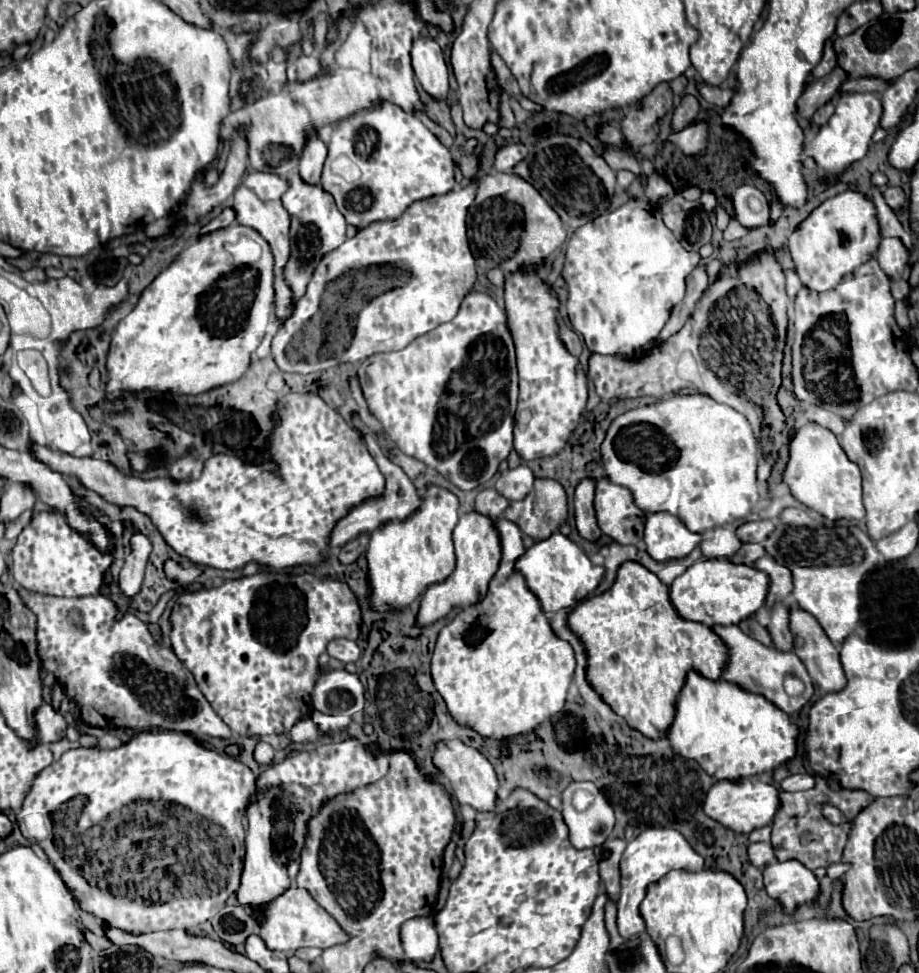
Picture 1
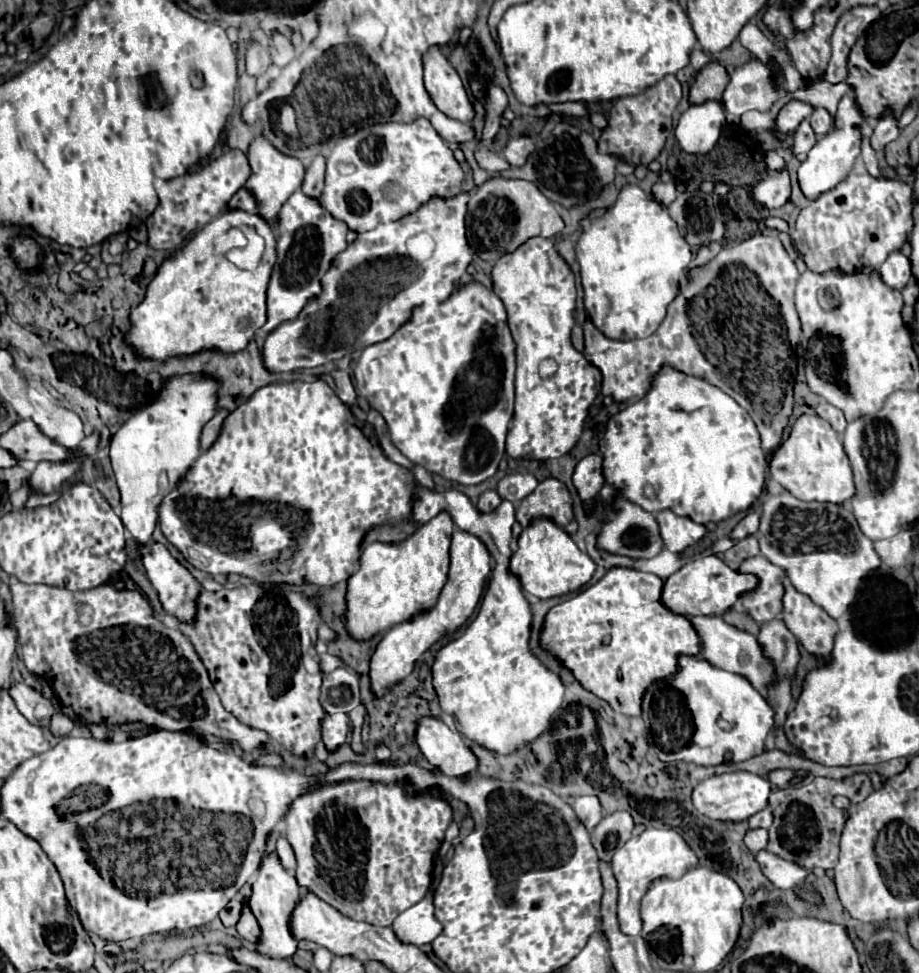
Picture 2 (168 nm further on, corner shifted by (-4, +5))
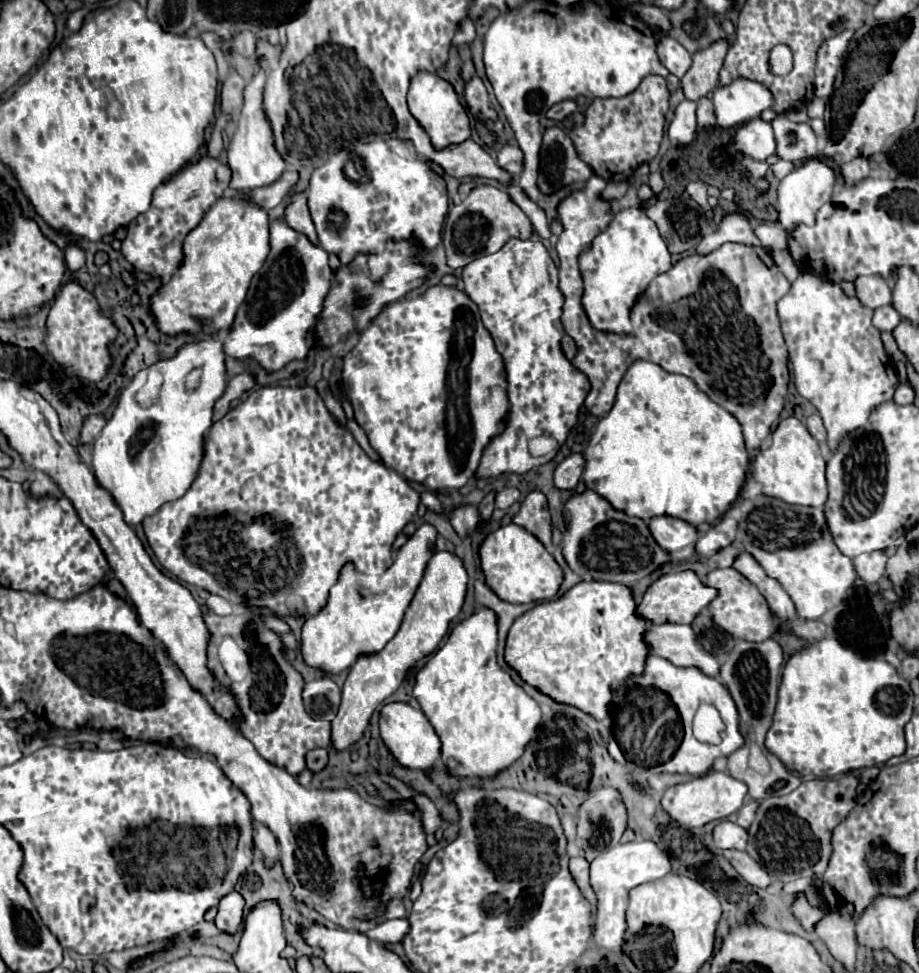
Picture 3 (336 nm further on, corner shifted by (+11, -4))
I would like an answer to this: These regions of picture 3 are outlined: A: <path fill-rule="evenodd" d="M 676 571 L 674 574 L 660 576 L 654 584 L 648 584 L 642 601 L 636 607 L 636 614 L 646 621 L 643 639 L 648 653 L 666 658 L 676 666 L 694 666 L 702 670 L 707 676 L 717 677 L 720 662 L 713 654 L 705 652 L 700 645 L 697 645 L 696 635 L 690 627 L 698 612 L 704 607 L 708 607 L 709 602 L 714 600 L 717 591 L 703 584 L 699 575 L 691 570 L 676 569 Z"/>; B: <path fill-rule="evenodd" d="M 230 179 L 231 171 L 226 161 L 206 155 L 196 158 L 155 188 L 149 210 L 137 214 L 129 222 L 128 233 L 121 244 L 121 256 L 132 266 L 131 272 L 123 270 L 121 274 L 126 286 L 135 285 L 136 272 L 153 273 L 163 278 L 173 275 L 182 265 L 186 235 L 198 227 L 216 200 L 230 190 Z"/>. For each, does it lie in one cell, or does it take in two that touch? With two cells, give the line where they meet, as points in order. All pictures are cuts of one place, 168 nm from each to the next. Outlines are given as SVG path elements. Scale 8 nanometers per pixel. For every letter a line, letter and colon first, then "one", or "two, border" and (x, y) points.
A: two, border (646, 621), (649, 620), (654, 623), (669, 621), (689, 625)
B: one

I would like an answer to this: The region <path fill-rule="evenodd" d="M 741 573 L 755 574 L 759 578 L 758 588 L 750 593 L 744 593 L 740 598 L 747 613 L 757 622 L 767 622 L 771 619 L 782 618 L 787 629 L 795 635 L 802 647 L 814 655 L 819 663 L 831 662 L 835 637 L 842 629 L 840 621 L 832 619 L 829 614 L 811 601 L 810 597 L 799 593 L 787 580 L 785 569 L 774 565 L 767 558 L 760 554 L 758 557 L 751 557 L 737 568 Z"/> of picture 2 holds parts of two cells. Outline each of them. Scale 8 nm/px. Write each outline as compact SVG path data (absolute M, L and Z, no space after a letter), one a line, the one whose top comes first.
M760 554L743 561L737 570L755 574L759 578L758 588L744 593L740 598L747 613L760 623L780 618L783 611L784 584L787 580L785 569L774 565Z
M786 580L784 587L785 594L783 597L781 618L785 622L785 625L787 625L787 629L795 635L797 641L800 642L802 647L804 647L810 655L814 655L817 658L819 663L831 662L835 637L842 629L841 626L837 627L840 621L832 619L825 610L813 603L810 597L795 590L795 587L791 585L789 580Z

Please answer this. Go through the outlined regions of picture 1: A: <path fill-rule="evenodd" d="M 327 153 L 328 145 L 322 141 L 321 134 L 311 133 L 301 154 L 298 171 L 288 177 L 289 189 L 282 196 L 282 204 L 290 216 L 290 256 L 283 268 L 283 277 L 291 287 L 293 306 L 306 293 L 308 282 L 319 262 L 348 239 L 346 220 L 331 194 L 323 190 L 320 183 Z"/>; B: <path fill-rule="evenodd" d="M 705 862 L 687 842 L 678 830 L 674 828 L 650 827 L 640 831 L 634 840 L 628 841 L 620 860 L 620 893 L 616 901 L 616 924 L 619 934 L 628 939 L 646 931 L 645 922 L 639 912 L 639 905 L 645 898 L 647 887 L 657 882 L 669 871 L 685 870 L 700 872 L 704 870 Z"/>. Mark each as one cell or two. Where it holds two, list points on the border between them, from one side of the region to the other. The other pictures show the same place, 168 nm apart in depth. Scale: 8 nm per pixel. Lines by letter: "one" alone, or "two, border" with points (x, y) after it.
A: two, border (298, 172), (298, 175), (307, 183), (320, 183)
B: one

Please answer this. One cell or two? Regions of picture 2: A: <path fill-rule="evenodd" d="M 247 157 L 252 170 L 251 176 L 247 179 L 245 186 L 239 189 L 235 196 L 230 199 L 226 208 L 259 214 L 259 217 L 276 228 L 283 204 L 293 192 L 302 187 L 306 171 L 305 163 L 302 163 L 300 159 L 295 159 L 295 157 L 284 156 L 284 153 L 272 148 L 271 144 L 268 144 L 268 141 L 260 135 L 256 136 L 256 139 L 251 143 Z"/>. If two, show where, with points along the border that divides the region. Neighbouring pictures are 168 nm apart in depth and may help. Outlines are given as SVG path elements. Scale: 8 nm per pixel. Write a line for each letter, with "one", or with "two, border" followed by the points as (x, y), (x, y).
A: two, border (245, 186), (254, 198), (258, 213)

